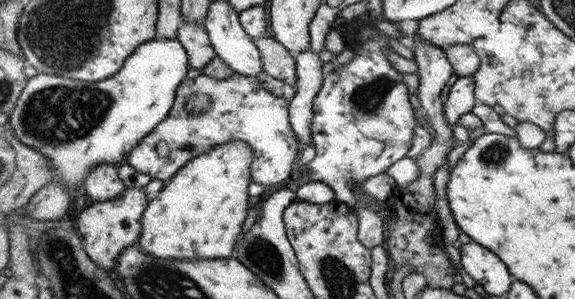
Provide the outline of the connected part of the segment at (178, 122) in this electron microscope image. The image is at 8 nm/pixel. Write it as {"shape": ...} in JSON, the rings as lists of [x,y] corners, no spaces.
{"shape":[[[234,73],[227,79],[215,79],[200,74],[181,83],[175,96],[173,110],[161,125],[145,138],[144,141],[132,151],[129,163],[136,168],[139,176],[150,175],[154,179],[161,179],[168,185],[173,181],[173,175],[197,155],[210,151],[217,145],[229,141],[245,141],[253,149],[252,175],[253,183],[261,183],[264,187],[281,184],[297,164],[299,157],[299,141],[291,124],[291,103],[285,98],[273,95],[261,86],[257,76]]]}

